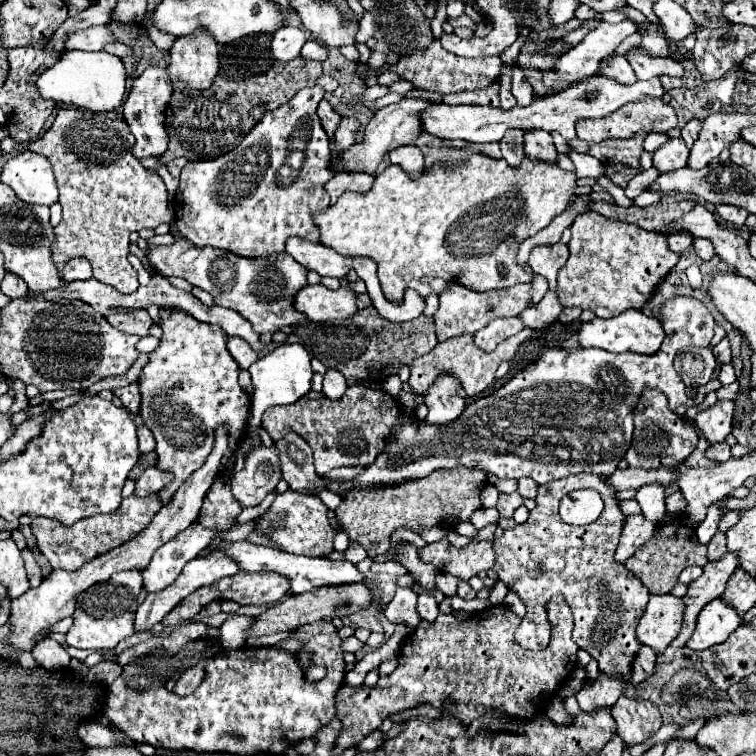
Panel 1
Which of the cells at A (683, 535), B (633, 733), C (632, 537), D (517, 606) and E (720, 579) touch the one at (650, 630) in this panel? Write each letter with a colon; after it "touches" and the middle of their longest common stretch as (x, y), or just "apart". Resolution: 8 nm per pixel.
A: touches (660, 593)
B: apart
C: apart
D: apart
E: touches (679, 629)

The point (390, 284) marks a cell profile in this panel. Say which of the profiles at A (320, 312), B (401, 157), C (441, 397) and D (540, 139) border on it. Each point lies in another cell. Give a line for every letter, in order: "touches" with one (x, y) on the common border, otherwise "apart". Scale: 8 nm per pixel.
A: apart
B: touches (406, 171)
C: apart
D: touches (540, 160)

